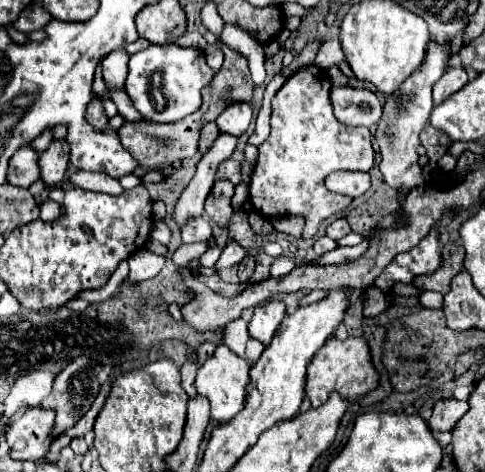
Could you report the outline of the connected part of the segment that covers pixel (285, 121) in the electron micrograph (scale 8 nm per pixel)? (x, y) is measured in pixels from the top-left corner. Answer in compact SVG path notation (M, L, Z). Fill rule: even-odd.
M310 64L294 72L284 86L276 92L272 100L272 132L264 144L258 146L258 160L252 170L250 180L250 204L252 208L262 214L264 218L278 218L278 216L302 216L306 220L304 238L314 238L318 226L338 214L344 212L352 198L340 196L330 192L324 186L324 178L334 170L352 170L352 172L368 172L374 166L374 148L372 148L372 134L368 128L350 128L340 124L332 112L330 104L330 76L326 70Z

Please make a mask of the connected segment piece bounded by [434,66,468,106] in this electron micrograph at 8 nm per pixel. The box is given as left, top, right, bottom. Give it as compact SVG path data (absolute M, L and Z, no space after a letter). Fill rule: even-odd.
M462 66L460 68L446 68L442 78L434 84L434 106L442 104L448 96L458 92L466 82L468 82L468 74Z

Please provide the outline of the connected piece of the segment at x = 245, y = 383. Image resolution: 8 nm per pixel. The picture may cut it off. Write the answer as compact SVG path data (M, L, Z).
M220 344L216 352L204 362L196 376L196 390L210 400L210 418L216 424L230 422L246 404L246 394L250 386L250 362L236 356L228 346Z

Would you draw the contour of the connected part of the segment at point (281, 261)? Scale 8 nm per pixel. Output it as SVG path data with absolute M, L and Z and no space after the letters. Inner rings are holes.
M278 256L278 258L272 262L270 276L274 276L274 278L280 278L280 276L288 274L288 272L290 272L294 266L296 266L294 258L288 258L288 256Z

